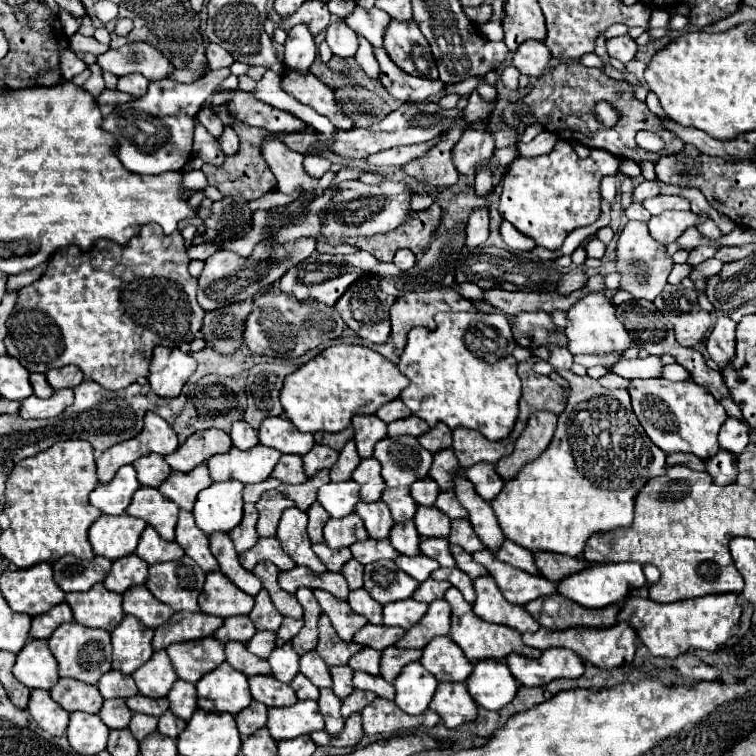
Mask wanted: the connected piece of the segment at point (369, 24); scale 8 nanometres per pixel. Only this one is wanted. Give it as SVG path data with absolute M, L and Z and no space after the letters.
M355 5L355 9L343 19L349 27L353 27L359 35L363 35L373 47L383 45L383 31L389 23L389 15L377 7L363 9L361 5Z

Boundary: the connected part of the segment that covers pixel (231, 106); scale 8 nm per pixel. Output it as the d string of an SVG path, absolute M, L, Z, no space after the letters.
M233 89L233 91L219 91L219 93L227 93L231 95L231 101L225 105L229 109L229 113L247 123L247 125L255 125L255 127L265 127L267 131L273 133L283 133L283 131L303 131L305 123L301 119L297 119L295 115L275 109L259 99L253 97L253 93L241 91L241 89Z

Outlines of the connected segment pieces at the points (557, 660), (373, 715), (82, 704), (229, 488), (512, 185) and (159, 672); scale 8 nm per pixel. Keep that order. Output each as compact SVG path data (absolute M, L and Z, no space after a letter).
M545 649L539 659L515 653L505 659L513 677L525 687L539 687L553 679L577 679L583 675L583 661L571 649Z
M377 697L377 701L373 701L373 705L367 705L361 711L363 717L363 731L367 735L375 735L375 733L397 733L401 729L411 729L411 727L433 727L439 723L439 715L433 713L431 709L427 709L425 713L413 717L403 713L401 709L397 709L397 705L389 699Z
M59 679L51 689L51 697L69 713L71 711L97 713L103 705L103 697L97 685L85 685L83 681L73 679Z
M223 481L211 483L197 495L193 517L197 527L211 535L215 531L229 533L239 525L243 515L243 483L239 481Z
M559 141L551 153L541 157L517 157L509 165L503 181L499 213L517 231L533 239L535 245L557 251L573 229L591 225L599 219L599 183L605 175L615 175L617 167L619 159L611 153L593 149L587 159L579 159L575 149L565 141Z
M155 651L153 657L133 673L133 679L135 679L141 695L165 697L169 693L169 689L173 687L173 683L177 681L177 673L175 673L167 653Z

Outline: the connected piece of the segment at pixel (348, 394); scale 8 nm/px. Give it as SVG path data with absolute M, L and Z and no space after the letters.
M333 345L285 377L279 399L285 417L299 431L339 433L351 425L353 415L375 414L407 385L409 379L377 351L363 345Z

